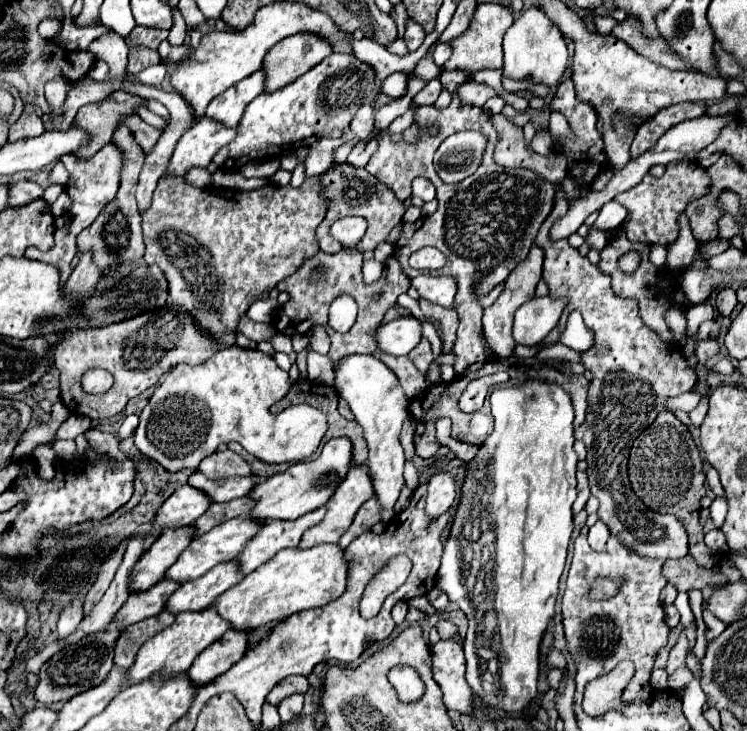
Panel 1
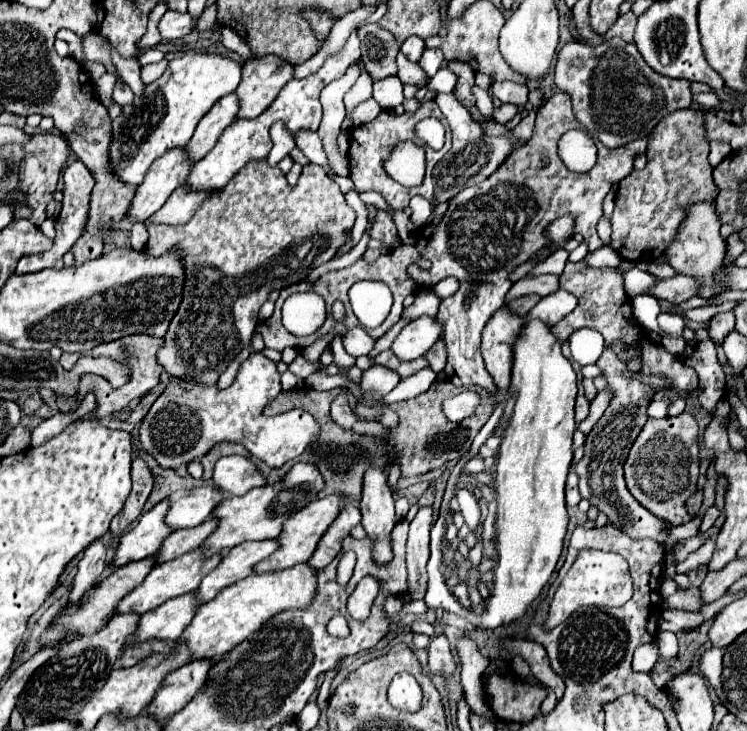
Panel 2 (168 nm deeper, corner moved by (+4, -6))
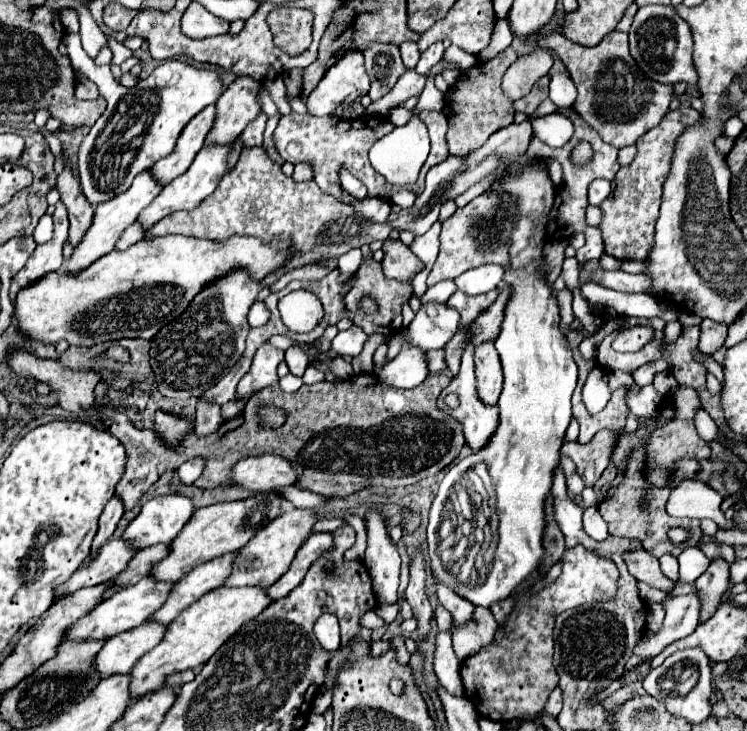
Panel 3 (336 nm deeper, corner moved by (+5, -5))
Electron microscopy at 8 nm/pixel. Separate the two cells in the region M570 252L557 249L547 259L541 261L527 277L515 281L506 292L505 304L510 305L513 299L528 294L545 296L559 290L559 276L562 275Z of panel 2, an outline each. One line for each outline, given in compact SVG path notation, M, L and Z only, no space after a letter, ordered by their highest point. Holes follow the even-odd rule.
M563 248L557 249L547 257L547 259L538 263L528 275L537 277L538 275L551 274L559 277L562 275L562 271L564 270L564 267L566 267L566 263L569 261L569 254L570 252Z
M543 274L537 277L528 275L519 281L515 281L506 292L505 304L510 305L513 299L528 294L545 296L559 290L559 277L556 275Z

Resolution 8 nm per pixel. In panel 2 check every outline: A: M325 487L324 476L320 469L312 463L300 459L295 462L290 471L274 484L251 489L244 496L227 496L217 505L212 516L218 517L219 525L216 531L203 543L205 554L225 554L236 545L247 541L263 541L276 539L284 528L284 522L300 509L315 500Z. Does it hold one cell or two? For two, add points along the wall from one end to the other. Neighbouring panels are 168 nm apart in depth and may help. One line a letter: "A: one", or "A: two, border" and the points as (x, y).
A: one

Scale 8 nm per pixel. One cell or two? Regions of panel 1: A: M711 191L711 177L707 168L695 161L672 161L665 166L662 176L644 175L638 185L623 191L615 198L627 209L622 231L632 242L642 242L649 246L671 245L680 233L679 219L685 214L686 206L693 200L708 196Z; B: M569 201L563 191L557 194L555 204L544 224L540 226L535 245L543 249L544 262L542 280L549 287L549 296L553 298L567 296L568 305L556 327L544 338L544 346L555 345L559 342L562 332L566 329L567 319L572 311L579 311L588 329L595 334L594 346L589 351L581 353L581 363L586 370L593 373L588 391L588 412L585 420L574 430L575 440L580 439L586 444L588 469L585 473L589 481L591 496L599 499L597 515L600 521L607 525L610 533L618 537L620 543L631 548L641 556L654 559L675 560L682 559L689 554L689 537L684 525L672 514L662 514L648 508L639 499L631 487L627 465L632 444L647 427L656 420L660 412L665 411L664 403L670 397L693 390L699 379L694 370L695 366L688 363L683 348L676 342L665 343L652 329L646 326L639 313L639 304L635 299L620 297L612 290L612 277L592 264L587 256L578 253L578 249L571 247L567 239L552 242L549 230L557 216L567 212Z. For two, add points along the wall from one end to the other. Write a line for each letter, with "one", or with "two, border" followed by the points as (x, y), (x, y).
A: one
B: one

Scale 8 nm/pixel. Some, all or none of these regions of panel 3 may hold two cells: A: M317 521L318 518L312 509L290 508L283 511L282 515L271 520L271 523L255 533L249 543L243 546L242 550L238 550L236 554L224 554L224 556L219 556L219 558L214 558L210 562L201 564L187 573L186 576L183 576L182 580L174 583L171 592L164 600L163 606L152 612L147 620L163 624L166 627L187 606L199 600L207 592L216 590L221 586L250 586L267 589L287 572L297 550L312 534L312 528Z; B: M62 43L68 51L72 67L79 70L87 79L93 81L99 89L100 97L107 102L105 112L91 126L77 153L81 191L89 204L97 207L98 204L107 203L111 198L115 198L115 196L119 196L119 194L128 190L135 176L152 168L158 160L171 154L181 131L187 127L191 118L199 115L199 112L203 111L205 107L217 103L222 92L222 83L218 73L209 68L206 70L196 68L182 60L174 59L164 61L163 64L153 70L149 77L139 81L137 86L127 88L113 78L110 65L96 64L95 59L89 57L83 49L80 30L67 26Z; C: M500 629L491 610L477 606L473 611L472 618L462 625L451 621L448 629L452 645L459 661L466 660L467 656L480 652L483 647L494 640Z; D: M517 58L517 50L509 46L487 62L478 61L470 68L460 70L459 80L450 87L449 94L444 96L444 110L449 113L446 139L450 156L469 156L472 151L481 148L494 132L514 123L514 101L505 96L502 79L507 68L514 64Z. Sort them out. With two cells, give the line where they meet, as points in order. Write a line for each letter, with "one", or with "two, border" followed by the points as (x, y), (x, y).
A: two, border (235, 554), (230, 573), (222, 585)
B: one
C: one
D: one

